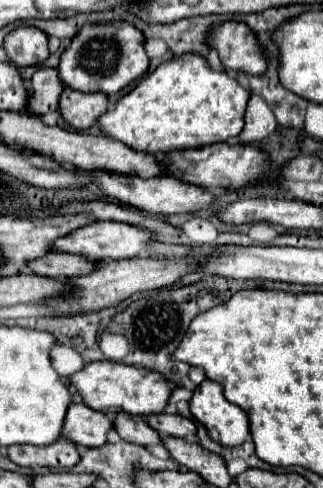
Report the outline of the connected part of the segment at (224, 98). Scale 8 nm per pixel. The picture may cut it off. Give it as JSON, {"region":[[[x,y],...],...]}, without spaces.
{"region":[[[189,52],[157,66],[157,70],[139,80],[129,94],[125,94],[115,108],[99,118],[99,128],[143,152],[171,152],[185,148],[199,148],[215,142],[227,142],[243,130],[243,116],[251,92],[241,88],[227,72],[213,70],[207,60]]]}

